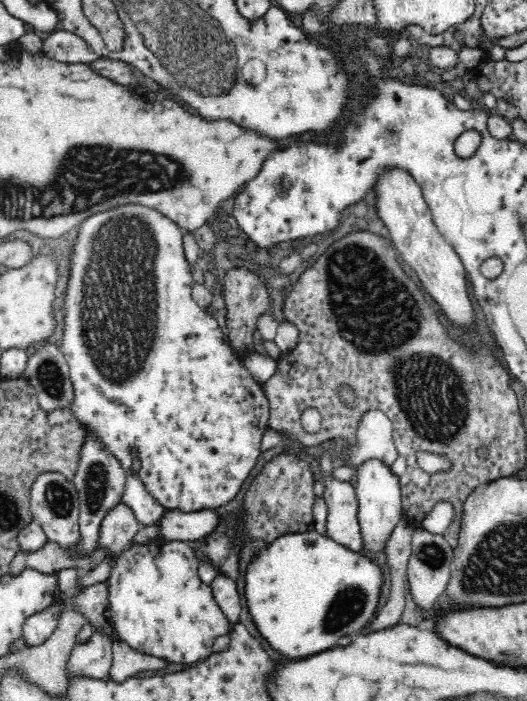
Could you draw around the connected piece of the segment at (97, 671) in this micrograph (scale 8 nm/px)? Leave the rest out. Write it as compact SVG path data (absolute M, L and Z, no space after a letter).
M94 636L93 641L84 647L75 647L69 660L70 671L91 674L94 678L106 678L113 667L113 642L110 638Z

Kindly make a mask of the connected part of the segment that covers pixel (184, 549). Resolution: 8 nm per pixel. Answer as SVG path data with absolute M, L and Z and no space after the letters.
M161 539L152 543L130 543L104 582L108 591L114 633L118 636L118 640L170 666L186 664L190 667L208 658L208 655L213 653L214 641L220 636L229 634L232 623L212 598L210 585L200 577L201 561L202 557L198 554L193 542Z

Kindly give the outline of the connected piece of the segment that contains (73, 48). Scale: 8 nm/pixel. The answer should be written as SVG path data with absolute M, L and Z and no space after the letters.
M66 30L50 32L50 36L46 36L46 40L43 43L42 52L57 62L94 62L99 58L90 53L89 47L85 45L84 40L80 39L80 36L76 36Z

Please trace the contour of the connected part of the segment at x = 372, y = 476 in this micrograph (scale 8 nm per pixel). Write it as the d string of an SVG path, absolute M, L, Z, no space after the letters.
M368 461L357 470L357 486L355 488L358 511L357 520L361 535L361 554L368 556L382 556L386 553L387 544L392 538L396 526L405 518L404 508L399 480L394 473L390 472L390 467L382 465L382 462Z

